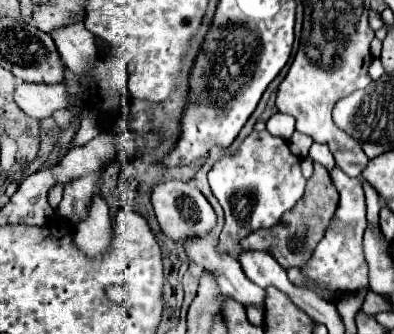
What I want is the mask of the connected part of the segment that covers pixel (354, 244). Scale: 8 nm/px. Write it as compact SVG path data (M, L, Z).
M337 165L331 171L331 179L341 195L339 207L327 227L325 237L315 247L311 259L301 267L301 273L307 281L313 283L305 285L305 289L315 291L319 295L339 297L369 289L369 271L367 271L367 261L363 257L363 231L367 227L367 219L365 219L365 201L359 179L347 177Z

